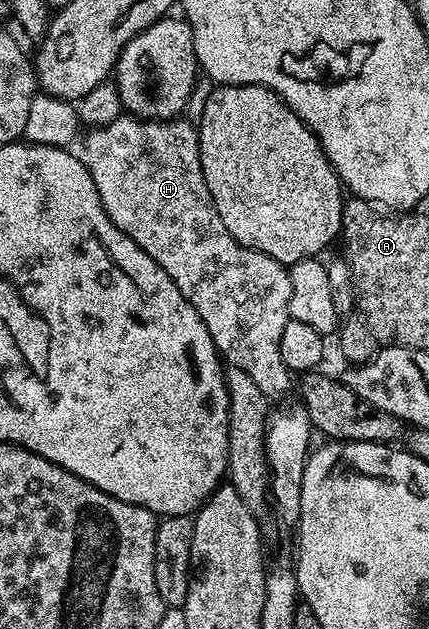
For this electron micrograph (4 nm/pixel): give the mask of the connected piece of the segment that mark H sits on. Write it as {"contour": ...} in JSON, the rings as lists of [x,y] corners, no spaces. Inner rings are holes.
{"contour":[[[124,113],[119,116],[117,121],[109,121],[109,125],[88,130],[86,134],[87,140],[83,143],[81,158],[93,177],[93,185],[97,185],[97,193],[101,197],[101,205],[105,209],[109,221],[113,221],[113,225],[117,229],[121,229],[121,233],[128,235],[134,243],[141,245],[141,249],[145,249],[145,253],[149,253],[149,257],[153,257],[153,261],[157,261],[157,265],[161,265],[161,269],[165,269],[165,273],[169,273],[173,285],[177,285],[177,289],[181,289],[185,301],[189,301],[189,305],[193,305],[193,309],[197,309],[201,321],[205,321],[205,329],[209,329],[209,337],[213,337],[215,348],[230,366],[241,369],[247,376],[253,377],[253,381],[257,381],[257,389],[261,389],[261,393],[265,393],[269,397],[285,394],[290,389],[291,379],[293,379],[292,372],[287,370],[285,361],[281,361],[281,333],[285,329],[288,319],[291,318],[289,313],[291,272],[273,257],[241,245],[229,233],[229,229],[225,229],[225,221],[221,221],[221,213],[217,213],[217,205],[213,205],[209,185],[205,185],[197,127],[188,123],[183,117],[137,119],[134,115]]]}

